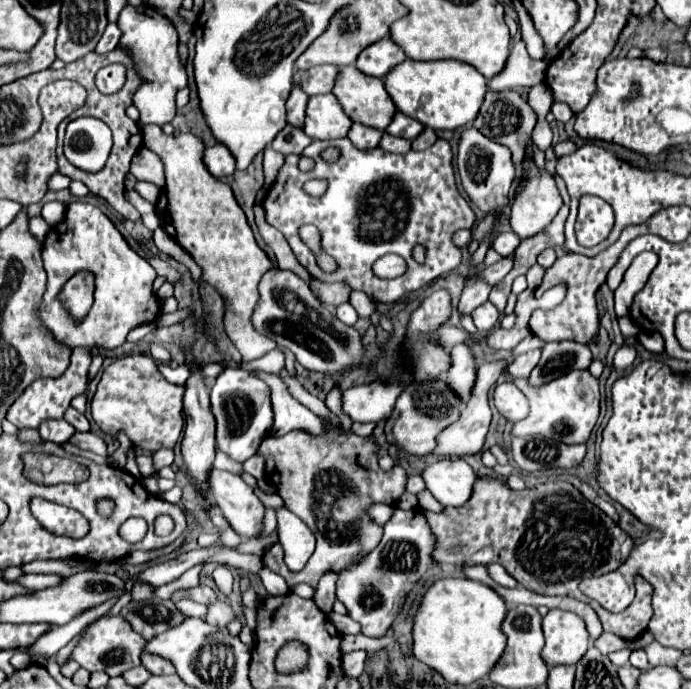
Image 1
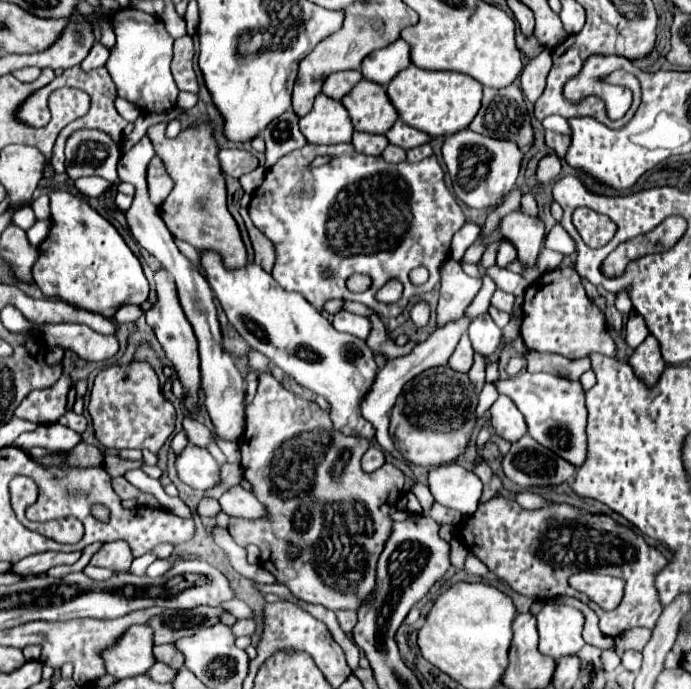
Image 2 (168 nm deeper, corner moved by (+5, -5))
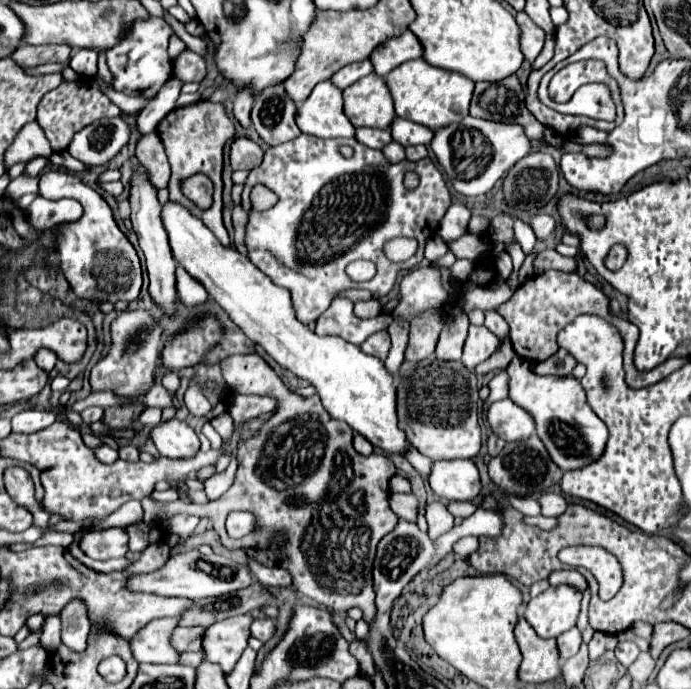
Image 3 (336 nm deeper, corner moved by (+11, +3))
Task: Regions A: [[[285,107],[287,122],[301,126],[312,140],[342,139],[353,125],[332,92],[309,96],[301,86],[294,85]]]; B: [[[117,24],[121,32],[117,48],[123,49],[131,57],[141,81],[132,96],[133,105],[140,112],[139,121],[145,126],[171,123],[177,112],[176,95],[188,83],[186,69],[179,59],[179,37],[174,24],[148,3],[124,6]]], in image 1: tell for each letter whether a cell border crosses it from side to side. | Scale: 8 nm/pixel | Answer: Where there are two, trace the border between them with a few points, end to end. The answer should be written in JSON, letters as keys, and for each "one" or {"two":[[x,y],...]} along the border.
{"A":{"two":[[309,96],[305,106],[302,126]]},"B":"one"}

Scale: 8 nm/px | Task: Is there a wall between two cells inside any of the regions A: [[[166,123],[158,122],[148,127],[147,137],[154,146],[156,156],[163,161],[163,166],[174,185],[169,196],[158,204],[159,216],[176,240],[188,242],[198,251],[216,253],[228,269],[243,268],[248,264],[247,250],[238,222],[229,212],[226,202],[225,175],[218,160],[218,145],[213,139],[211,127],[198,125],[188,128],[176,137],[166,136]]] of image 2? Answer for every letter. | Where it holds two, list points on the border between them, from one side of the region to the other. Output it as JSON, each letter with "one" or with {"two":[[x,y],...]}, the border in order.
{"A":"one"}

